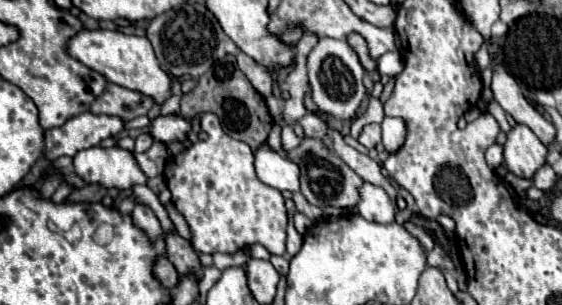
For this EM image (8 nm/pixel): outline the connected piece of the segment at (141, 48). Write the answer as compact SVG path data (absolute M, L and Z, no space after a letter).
M81 29L67 41L67 53L87 65L89 69L101 73L107 81L139 91L143 95L153 97L157 103L163 103L171 95L171 81L165 71L161 71L153 47L147 37L125 35L119 31L105 31L105 29Z

